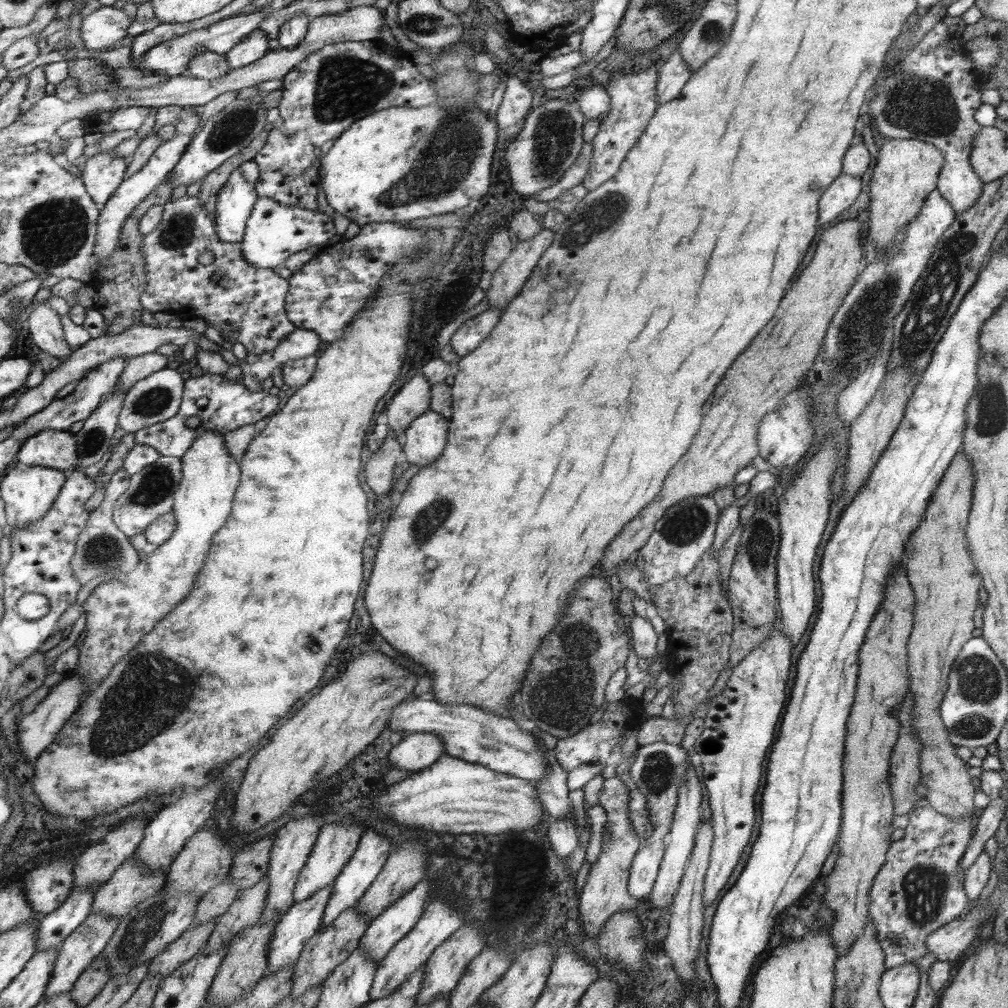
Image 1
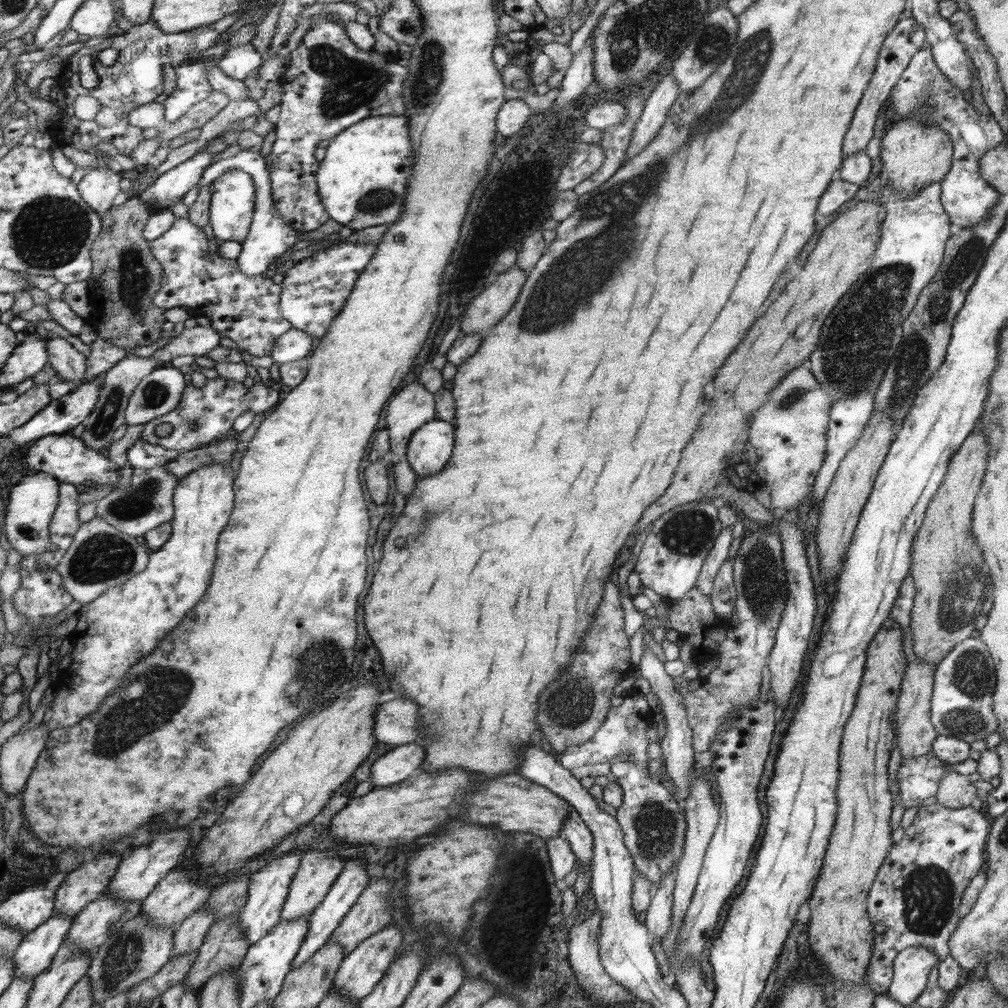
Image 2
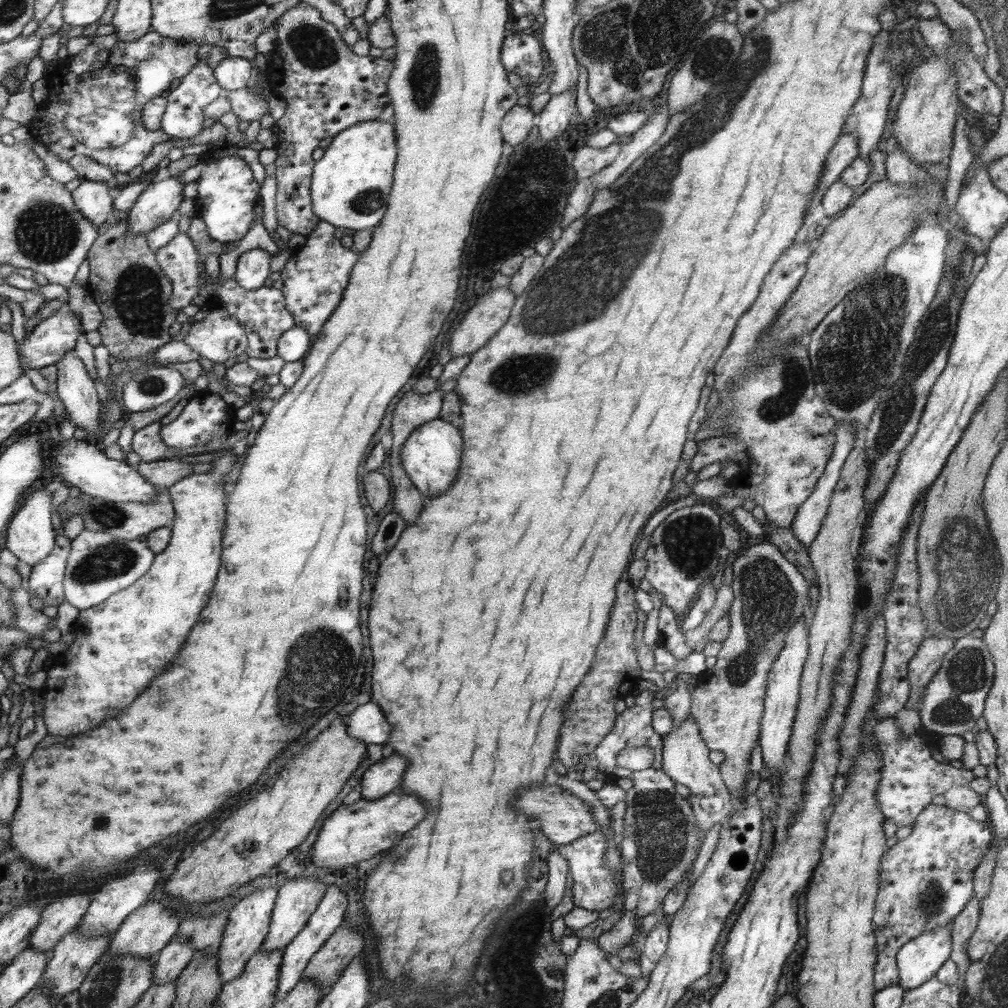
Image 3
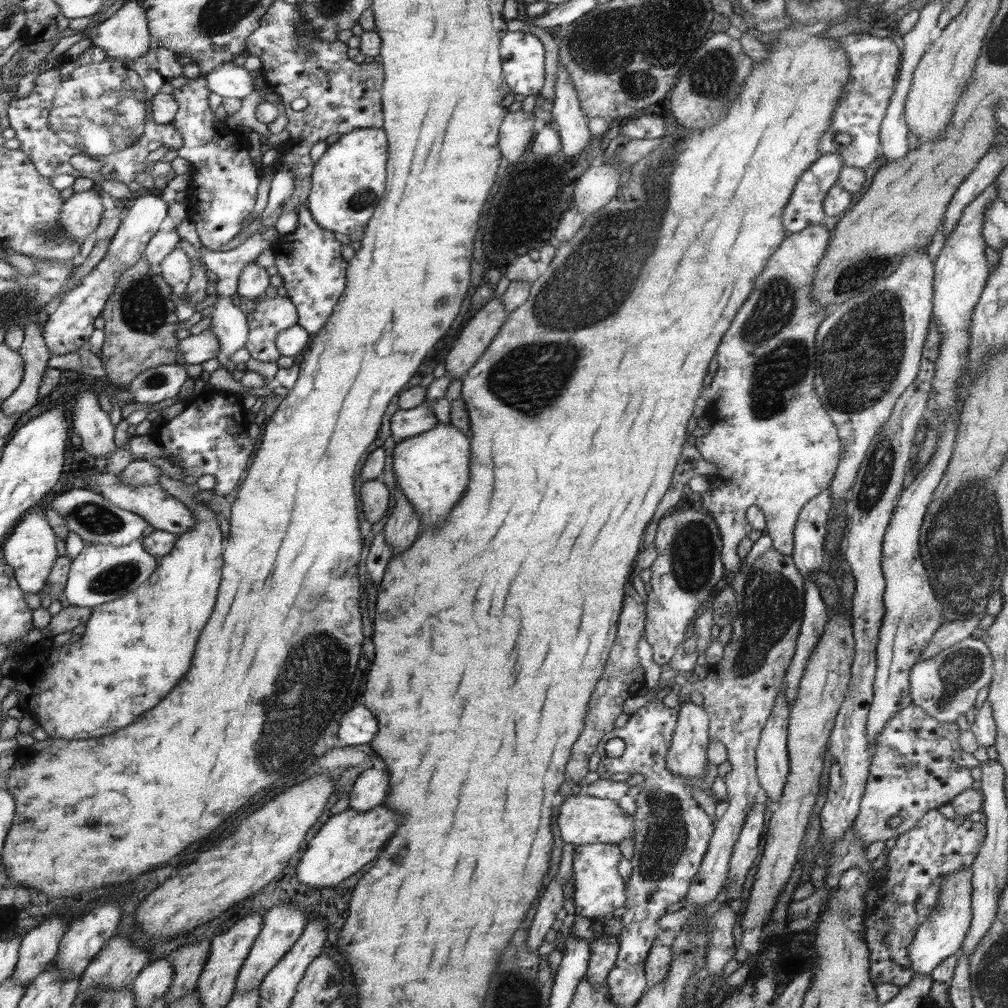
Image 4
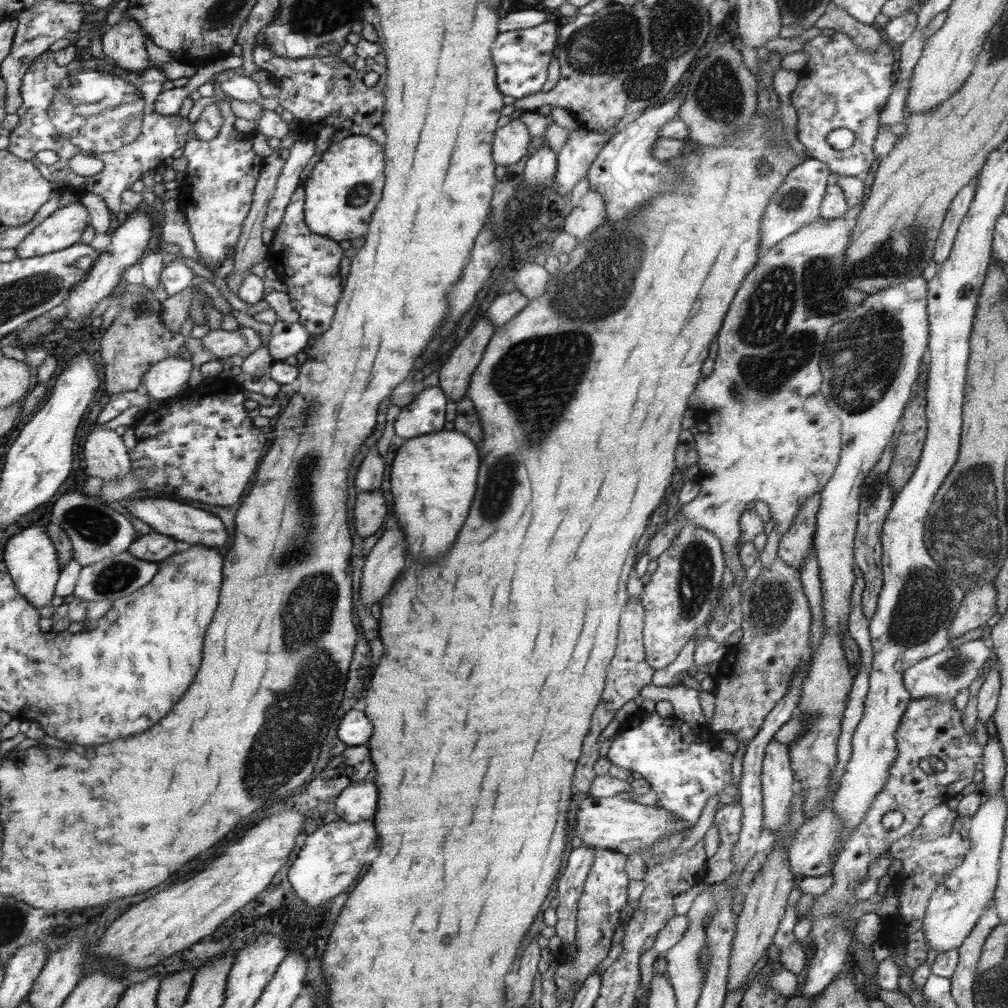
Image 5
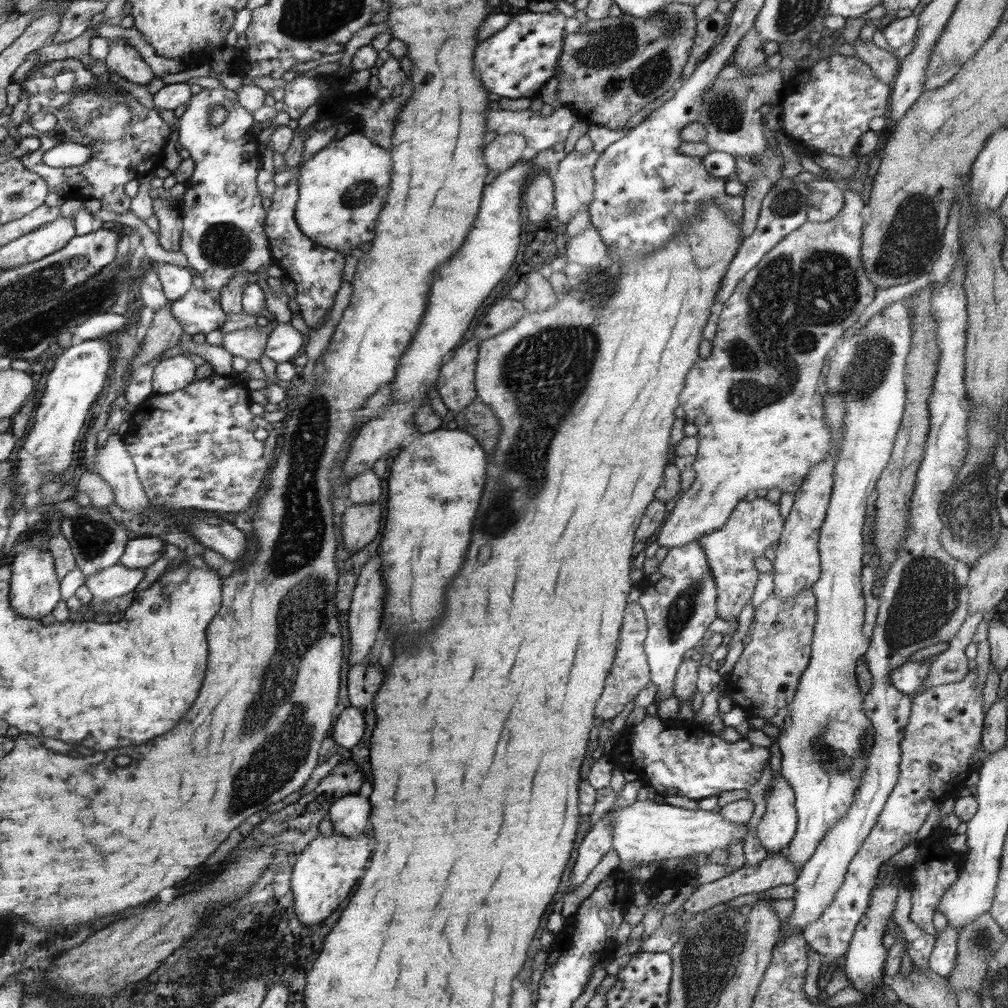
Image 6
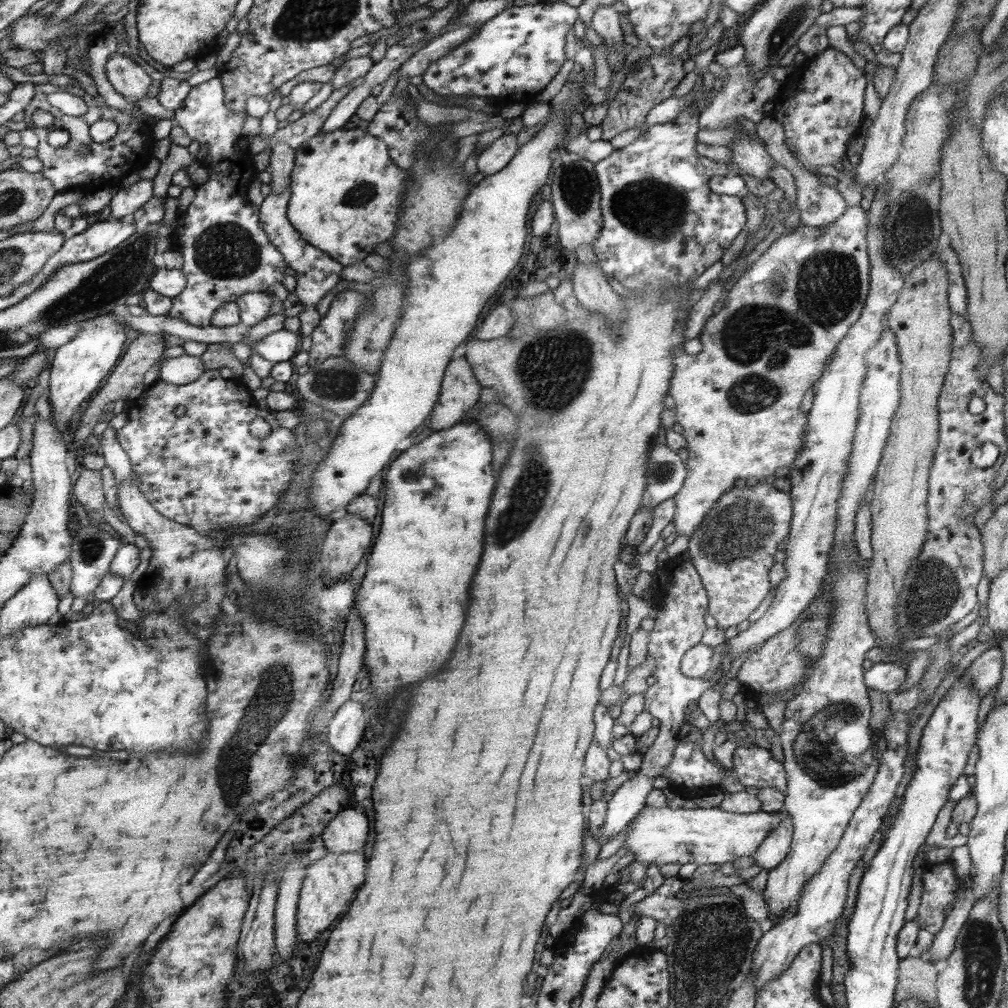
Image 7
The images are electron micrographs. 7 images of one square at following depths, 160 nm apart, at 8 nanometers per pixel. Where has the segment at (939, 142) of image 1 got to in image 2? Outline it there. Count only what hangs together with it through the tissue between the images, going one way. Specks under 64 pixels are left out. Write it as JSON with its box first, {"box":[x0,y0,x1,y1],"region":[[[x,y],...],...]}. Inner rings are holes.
{"box":[889,53,1006,232],"region":[[[928,53],[916,54],[911,58],[908,66],[901,74],[900,80],[894,85],[889,96],[889,109],[894,111],[894,122],[912,119],[920,121],[928,126],[937,126],[946,131],[953,142],[953,155],[950,170],[944,175],[939,182],[941,184],[941,203],[944,210],[949,216],[952,232],[956,232],[962,228],[971,228],[975,224],[982,222],[993,210],[994,205],[999,202],[1001,194],[982,178],[980,172],[980,157],[986,154],[991,148],[998,146],[1006,141],[1005,132],[999,124],[993,122],[992,116],[976,112],[973,105],[967,102],[962,90],[958,90],[951,82],[947,81],[944,73],[938,68],[934,62],[933,55]]]}

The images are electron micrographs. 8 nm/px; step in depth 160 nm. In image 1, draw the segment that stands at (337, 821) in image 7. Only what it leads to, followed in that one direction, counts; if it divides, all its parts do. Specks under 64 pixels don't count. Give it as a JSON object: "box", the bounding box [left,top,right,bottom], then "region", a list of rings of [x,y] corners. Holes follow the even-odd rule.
{"box":[387,732,444,772],"region":[[[416,732],[404,737],[387,755],[392,769],[417,772],[432,766],[444,754],[439,736],[431,732]]]}

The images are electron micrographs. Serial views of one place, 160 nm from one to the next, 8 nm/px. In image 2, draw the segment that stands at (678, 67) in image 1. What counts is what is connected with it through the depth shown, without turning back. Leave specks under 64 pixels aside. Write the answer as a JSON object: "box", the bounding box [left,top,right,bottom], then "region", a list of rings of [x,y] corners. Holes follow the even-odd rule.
{"box":[624,72,680,162],"region":[[[671,72],[656,85],[656,89],[646,100],[641,119],[634,127],[632,142],[626,151],[624,162],[628,162],[656,138],[662,125],[666,123],[666,116],[671,106],[680,93],[676,79]]]}

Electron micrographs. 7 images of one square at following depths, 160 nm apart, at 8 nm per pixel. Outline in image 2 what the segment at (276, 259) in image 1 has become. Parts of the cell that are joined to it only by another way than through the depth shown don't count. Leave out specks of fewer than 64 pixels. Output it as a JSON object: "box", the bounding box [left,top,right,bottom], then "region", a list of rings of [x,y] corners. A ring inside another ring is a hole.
{"box":[197,149,306,276],"region":[[[242,149],[242,151],[235,156],[221,159],[216,163],[210,164],[210,166],[205,168],[205,171],[202,172],[201,180],[197,184],[198,188],[200,189],[207,184],[211,184],[211,182],[220,177],[224,171],[230,170],[231,168],[242,169],[250,173],[250,176],[253,177],[254,184],[257,186],[257,207],[255,207],[255,214],[253,215],[249,236],[244,239],[244,242],[241,242],[242,250],[240,256],[237,258],[237,263],[246,276],[260,276],[262,272],[268,270],[268,264],[275,262],[280,254],[284,254],[284,250],[293,246],[294,238],[299,238],[299,241],[306,240],[300,239],[304,230],[292,228],[292,226],[285,222],[281,217],[281,213],[278,212],[277,208],[274,206],[274,197],[270,197],[272,188],[268,169],[266,168],[266,161],[260,152]]]}

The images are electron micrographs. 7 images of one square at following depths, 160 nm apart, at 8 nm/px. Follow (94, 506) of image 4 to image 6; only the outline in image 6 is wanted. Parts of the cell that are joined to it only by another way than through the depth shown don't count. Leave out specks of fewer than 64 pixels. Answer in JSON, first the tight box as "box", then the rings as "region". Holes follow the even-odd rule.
{"box":[56,497,133,578],"region":[[[73,497],[56,503],[56,508],[61,512],[61,534],[68,539],[75,556],[76,566],[85,578],[119,563],[126,543],[133,534],[128,527],[113,519],[108,509],[91,505],[82,506]]]}

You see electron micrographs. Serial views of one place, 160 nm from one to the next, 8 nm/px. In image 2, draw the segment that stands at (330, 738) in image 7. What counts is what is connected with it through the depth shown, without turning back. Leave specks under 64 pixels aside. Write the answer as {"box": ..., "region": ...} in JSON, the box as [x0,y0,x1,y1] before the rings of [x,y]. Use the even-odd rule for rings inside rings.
{"box":[374,700,422,747],"region":[[[390,700],[376,708],[374,736],[394,747],[422,740],[418,732],[418,706],[410,700]]]}

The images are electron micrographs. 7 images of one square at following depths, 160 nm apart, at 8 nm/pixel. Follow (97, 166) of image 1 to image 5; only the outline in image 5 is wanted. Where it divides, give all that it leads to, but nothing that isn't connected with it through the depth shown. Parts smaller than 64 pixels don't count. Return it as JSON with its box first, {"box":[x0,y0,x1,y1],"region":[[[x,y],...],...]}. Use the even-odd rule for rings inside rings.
{"box":[16,200,90,258],"region":[[[80,200],[58,207],[19,244],[16,258],[32,258],[70,248],[73,244],[81,242],[82,233],[88,226],[90,226],[89,211]]]}

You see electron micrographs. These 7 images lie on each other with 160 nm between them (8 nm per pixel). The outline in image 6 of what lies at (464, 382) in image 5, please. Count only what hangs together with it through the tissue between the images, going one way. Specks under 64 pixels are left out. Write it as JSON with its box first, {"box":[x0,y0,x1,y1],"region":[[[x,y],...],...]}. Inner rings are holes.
{"box":[438,338,480,414],"region":[[[474,338],[468,340],[442,365],[438,392],[449,412],[457,414],[477,400],[476,367],[480,344]]]}

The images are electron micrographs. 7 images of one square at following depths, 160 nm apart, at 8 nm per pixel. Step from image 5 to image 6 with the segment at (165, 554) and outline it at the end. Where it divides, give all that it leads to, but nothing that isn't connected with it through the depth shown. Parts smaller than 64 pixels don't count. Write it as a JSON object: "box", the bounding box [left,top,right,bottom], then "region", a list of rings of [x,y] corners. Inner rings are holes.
{"box":[119,536,164,569],"region":[[[133,536],[126,543],[119,563],[126,568],[146,569],[164,552],[163,541],[157,536]]]}

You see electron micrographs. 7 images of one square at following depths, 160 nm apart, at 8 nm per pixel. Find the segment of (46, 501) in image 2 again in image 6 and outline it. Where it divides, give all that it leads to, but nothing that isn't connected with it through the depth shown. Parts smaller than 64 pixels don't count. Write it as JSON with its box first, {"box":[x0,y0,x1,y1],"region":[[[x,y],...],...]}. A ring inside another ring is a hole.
{"box":[9,542,60,620],"region":[[[20,542],[21,552],[16,554],[12,562],[12,572],[9,581],[10,601],[13,611],[18,616],[39,620],[50,614],[60,602],[60,582],[55,573],[54,559],[50,552],[34,548],[27,542]]]}

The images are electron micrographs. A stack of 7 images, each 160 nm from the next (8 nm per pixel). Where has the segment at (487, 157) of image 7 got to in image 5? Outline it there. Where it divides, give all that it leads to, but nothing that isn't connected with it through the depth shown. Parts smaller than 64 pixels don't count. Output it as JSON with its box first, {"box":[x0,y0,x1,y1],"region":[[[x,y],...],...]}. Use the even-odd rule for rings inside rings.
{"box":[492,119,531,166],"region":[[[519,119],[512,120],[506,126],[497,128],[496,138],[492,142],[493,160],[500,166],[516,164],[528,152],[531,140],[528,127]]]}

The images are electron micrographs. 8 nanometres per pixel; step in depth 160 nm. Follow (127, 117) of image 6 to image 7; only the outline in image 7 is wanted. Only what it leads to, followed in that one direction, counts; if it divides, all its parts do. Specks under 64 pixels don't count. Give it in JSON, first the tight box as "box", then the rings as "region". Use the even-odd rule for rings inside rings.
{"box":[24,82,156,193],"region":[[[80,82],[75,85],[52,85],[35,84],[35,94],[31,103],[24,110],[24,123],[30,124],[30,117],[37,110],[49,112],[54,117],[54,124],[50,128],[30,128],[39,137],[39,145],[36,147],[38,151],[37,157],[43,164],[43,175],[53,181],[55,188],[59,191],[71,189],[80,190],[84,193],[89,193],[98,188],[119,184],[121,180],[129,173],[138,172],[142,166],[146,166],[149,160],[155,156],[152,153],[152,148],[156,144],[156,139],[152,135],[152,127],[144,123],[138,123],[134,117],[124,118],[121,112],[118,113],[114,120],[118,125],[116,135],[109,141],[98,143],[89,136],[89,128],[99,120],[104,120],[104,106],[97,103],[98,97],[90,96]],[[51,92],[69,92],[83,98],[89,106],[86,114],[82,116],[66,116],[56,107],[52,106],[47,101],[47,94]],[[64,128],[70,132],[70,140],[66,146],[62,148],[52,148],[48,144],[47,136],[50,130],[58,130]],[[83,148],[89,150],[87,153]]]}

